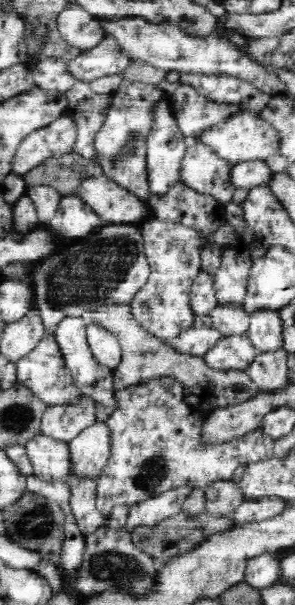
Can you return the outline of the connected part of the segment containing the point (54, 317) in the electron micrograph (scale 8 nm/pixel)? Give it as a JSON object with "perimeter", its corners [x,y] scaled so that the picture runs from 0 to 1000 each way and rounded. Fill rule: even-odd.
{"perimeter":[[[210,322],[190,352],[146,377],[203,412],[119,433],[98,468],[119,488],[115,509],[136,516],[163,552],[183,554],[197,536],[224,524],[298,527],[339,507],[434,504],[502,464],[508,441],[475,374],[366,372],[258,322]],[[237,395],[271,398],[231,408],[220,400]]]}

